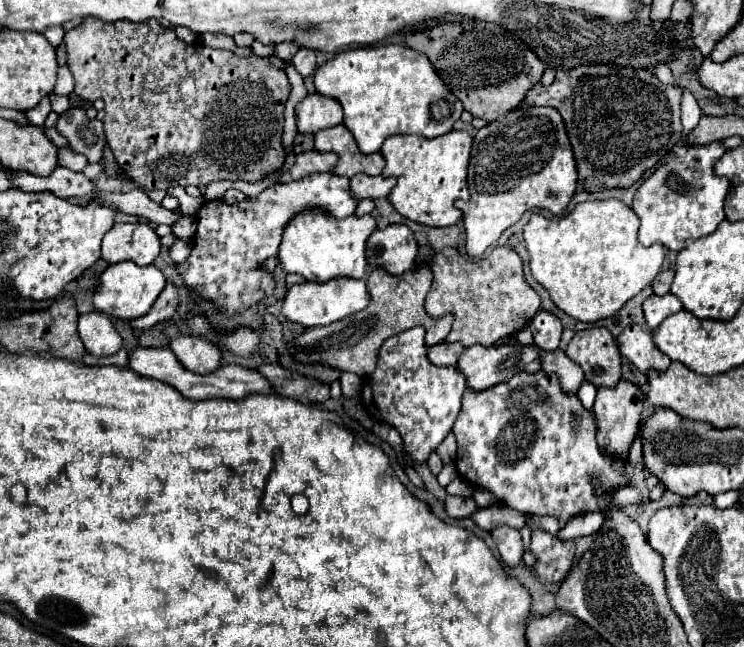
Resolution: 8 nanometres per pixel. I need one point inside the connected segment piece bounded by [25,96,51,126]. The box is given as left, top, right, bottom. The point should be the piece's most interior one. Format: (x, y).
(37, 116)

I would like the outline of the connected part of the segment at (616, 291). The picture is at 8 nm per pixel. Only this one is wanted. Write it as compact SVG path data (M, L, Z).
M619 200L583 202L575 206L575 210L563 216L561 220L553 218L549 220L541 214L533 214L523 230L525 248L529 252L531 274L549 292L555 306L561 308L571 318L581 322L597 322L601 318L609 318L617 310L621 310L621 306L627 300L631 300L645 286L649 286L663 266L665 246L663 244L653 244L649 248L643 246L637 240L637 230L639 230L639 218L629 206L625 206Z

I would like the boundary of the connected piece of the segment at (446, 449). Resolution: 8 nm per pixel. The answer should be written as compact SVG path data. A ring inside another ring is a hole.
M449 434L437 448L437 454L441 456L441 460L445 464L453 464L455 462L455 452L457 452L457 442L455 442L455 436Z

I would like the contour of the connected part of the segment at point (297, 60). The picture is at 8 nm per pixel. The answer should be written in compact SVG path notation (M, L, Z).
M299 48L299 52L293 56L293 66L297 68L297 72L307 78L315 72L315 50L311 48Z

